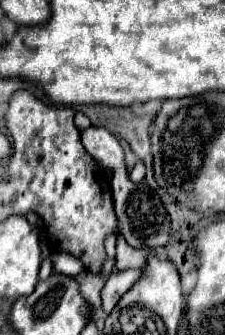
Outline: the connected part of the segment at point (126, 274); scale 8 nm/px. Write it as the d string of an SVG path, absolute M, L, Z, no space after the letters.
M124 270L124 272L114 272L106 280L100 298L102 298L102 310L110 314L110 310L116 306L116 302L122 298L122 294L140 278L142 270Z

